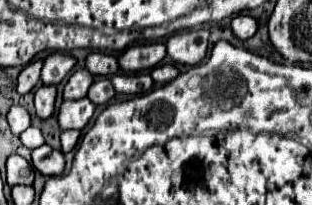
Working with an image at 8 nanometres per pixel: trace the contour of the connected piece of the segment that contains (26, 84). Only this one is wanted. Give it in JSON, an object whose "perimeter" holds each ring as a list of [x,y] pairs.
{"perimeter":[[[33,60],[21,70],[21,74],[17,78],[17,92],[19,94],[27,94],[29,90],[33,90],[39,84],[41,66],[43,66],[43,60]]]}

